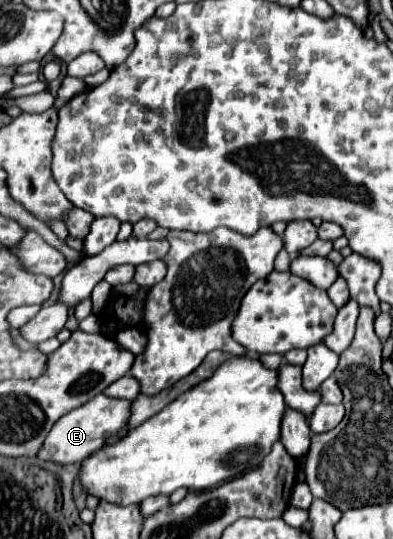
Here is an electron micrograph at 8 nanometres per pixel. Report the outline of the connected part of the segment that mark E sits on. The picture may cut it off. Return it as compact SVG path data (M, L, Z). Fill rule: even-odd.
M97 394L97 398L91 398L89 402L85 402L85 406L71 410L69 414L61 416L53 424L53 430L49 432L43 448L39 450L39 458L51 460L51 462L61 462L61 464L81 462L95 450L99 450L105 444L105 440L109 440L113 434L121 432L127 426L129 418L131 418L131 406L133 406L131 400Z

